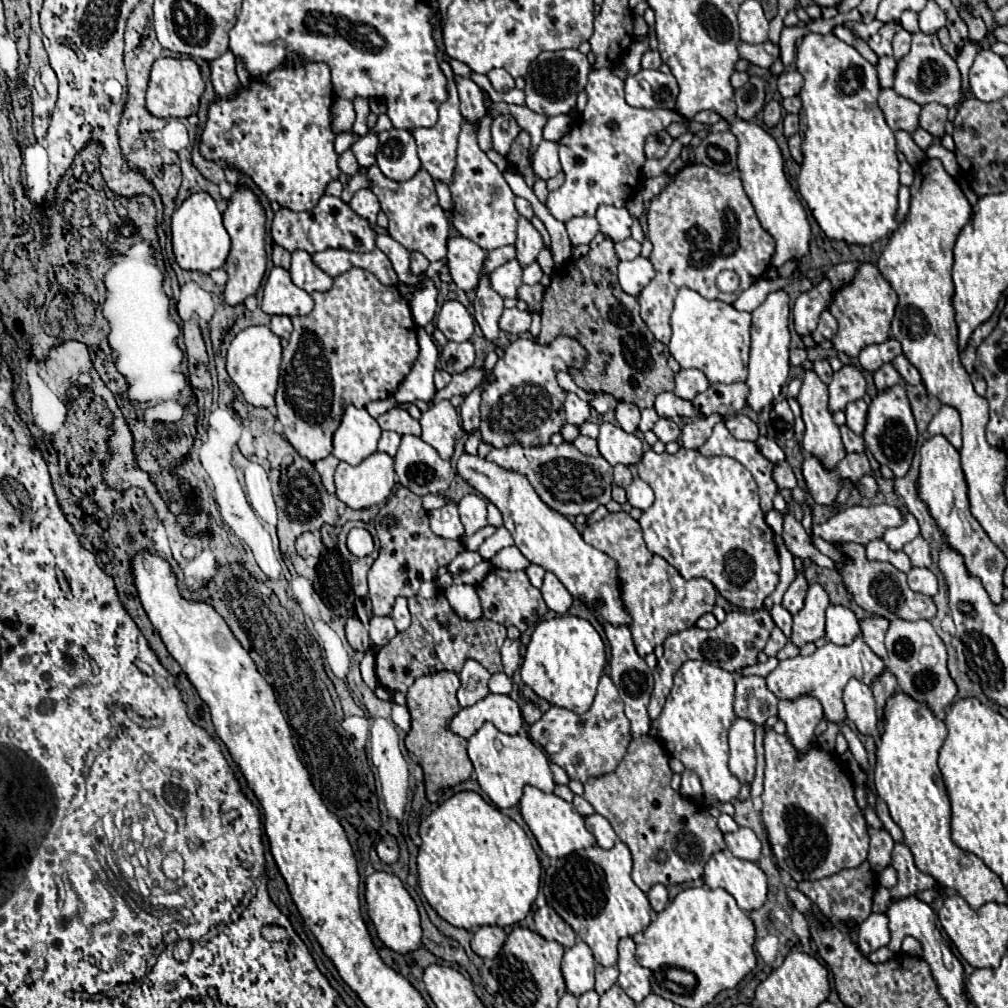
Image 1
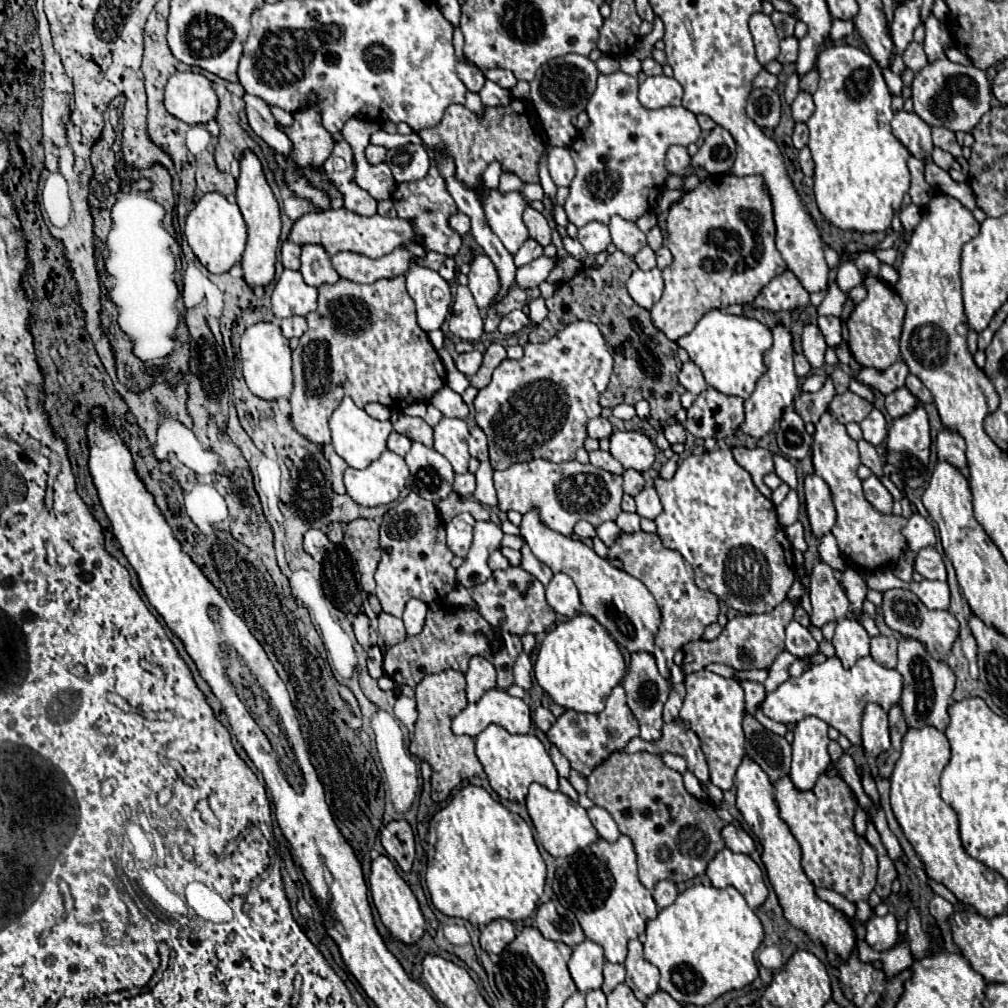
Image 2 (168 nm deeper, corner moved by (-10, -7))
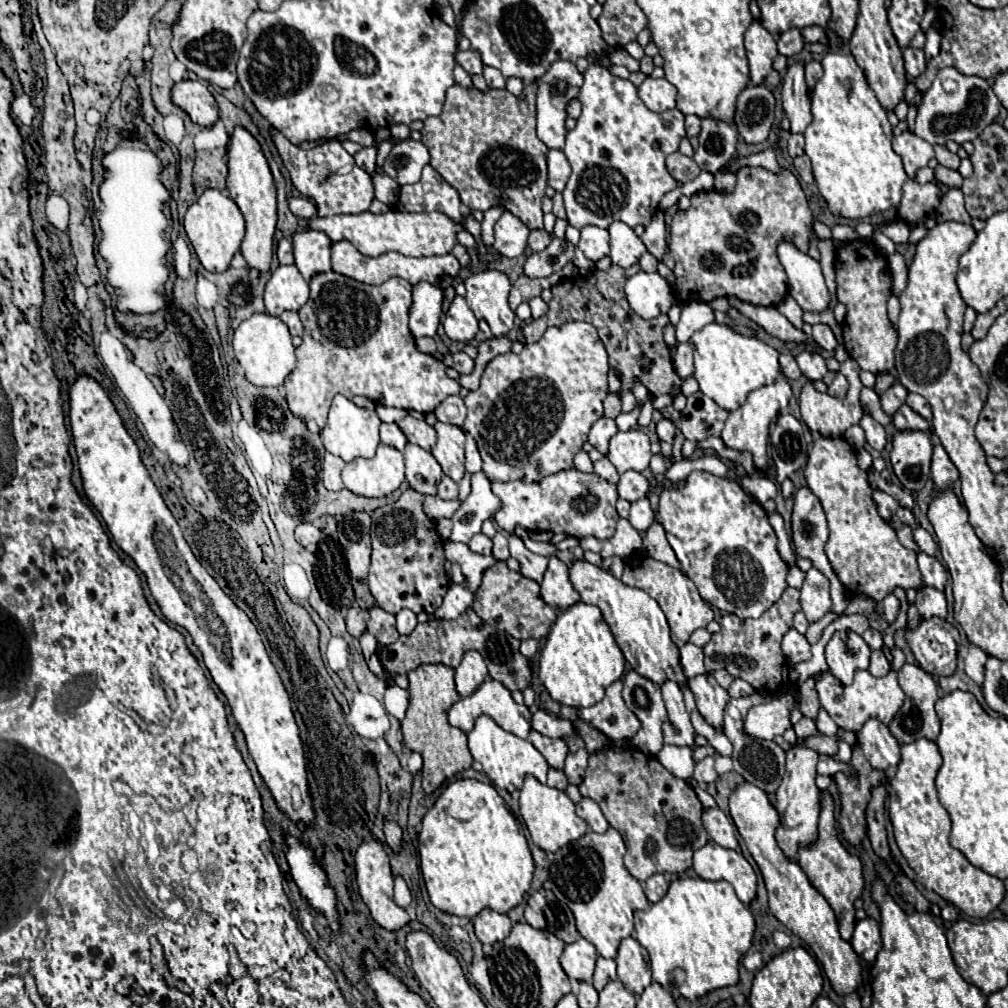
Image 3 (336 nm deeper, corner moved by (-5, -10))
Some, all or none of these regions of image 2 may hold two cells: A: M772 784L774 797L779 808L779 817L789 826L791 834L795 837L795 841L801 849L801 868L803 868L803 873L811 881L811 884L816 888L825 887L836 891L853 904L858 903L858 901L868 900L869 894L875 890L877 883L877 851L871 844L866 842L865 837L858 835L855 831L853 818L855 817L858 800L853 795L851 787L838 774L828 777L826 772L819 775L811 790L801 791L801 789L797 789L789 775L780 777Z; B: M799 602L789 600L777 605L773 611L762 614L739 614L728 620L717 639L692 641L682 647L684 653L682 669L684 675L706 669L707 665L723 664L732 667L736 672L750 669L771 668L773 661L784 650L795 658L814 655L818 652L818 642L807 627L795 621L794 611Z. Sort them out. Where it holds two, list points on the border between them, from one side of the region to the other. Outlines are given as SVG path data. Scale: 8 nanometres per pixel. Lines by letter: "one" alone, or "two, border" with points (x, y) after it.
A: one
B: two, border (794, 618), (785, 627), (784, 646), (786, 649)

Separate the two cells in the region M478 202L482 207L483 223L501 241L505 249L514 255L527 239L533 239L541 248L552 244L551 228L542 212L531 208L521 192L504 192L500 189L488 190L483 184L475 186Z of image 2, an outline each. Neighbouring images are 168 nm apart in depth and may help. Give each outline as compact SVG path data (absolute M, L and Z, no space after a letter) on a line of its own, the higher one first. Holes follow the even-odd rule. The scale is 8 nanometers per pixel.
M483 184L475 186L478 202L482 207L483 223L514 255L530 239L523 222L523 212L529 203L521 192L488 190Z
M528 205L523 212L523 222L527 227L530 239L541 245L541 248L552 244L552 231L542 212Z

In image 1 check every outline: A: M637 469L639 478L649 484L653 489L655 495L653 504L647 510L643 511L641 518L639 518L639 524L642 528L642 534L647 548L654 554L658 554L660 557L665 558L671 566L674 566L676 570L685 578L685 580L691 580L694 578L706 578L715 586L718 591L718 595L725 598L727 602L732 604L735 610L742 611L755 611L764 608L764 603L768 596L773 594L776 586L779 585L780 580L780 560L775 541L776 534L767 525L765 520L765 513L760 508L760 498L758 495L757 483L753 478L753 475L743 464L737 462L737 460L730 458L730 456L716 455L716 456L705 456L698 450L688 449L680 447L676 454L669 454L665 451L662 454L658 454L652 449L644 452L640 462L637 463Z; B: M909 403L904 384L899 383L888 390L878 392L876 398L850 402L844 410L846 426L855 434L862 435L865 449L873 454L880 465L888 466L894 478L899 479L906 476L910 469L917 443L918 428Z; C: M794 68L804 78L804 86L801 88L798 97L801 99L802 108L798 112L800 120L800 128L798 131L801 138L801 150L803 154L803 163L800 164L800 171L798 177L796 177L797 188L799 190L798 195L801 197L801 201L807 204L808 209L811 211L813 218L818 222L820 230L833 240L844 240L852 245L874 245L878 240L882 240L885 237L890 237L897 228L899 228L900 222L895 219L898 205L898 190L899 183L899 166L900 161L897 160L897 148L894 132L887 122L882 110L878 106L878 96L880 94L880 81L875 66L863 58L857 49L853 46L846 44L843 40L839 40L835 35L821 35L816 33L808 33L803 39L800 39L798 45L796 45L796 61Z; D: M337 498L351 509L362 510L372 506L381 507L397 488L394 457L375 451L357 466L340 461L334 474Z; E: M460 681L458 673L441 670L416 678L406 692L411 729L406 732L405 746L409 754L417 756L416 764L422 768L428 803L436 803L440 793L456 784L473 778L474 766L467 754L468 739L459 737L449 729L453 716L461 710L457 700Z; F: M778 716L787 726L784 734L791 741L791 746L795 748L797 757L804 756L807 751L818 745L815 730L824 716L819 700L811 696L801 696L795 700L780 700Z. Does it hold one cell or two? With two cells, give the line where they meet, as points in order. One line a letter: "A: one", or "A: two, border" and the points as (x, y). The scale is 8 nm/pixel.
A: one
B: two, border (869, 400), (866, 417), (863, 434)
C: one
D: one
E: one
F: one

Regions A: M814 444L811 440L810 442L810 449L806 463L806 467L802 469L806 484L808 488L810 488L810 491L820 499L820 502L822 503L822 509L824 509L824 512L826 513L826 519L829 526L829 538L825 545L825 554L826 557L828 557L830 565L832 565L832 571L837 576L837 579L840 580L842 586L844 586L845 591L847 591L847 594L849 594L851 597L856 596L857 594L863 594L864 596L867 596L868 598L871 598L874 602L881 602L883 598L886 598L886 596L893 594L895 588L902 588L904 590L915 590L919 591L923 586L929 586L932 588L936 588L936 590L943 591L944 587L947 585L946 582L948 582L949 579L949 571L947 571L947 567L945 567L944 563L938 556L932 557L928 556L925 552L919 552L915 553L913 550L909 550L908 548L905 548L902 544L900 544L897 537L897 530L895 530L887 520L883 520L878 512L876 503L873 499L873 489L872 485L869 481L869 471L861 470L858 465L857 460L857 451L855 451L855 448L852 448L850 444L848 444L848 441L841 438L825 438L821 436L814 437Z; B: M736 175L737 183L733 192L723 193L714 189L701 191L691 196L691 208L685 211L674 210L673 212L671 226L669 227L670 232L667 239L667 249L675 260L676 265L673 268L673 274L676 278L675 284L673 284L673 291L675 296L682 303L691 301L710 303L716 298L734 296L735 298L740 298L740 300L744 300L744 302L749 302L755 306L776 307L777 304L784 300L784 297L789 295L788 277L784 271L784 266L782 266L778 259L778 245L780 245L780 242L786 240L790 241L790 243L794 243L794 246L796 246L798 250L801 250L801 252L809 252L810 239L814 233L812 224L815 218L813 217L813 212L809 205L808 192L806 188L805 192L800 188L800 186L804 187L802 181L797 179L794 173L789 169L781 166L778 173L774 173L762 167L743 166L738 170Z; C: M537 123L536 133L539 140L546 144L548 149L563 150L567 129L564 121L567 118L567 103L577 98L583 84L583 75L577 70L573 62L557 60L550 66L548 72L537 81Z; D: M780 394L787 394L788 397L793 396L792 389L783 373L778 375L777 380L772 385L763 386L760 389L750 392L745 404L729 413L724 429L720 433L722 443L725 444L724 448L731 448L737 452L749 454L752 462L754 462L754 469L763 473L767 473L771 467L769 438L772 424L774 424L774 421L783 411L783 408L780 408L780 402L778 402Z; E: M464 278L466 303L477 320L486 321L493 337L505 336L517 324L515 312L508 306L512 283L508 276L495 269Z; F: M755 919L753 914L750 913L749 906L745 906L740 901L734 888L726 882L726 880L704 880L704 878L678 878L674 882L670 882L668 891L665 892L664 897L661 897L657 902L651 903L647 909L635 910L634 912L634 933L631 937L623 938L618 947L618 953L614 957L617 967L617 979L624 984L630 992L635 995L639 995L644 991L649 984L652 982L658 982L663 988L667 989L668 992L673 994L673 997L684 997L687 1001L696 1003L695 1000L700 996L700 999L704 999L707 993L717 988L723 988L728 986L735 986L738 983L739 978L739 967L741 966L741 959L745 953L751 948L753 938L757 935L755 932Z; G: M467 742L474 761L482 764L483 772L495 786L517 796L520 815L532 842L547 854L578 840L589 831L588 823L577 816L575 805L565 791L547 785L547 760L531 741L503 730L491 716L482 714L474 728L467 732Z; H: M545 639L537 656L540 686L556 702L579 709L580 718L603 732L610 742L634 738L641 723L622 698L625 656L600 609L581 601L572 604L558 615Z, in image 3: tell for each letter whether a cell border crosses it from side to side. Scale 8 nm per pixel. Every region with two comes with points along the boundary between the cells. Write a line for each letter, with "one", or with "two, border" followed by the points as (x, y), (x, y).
A: two, border (917, 553), (917, 566), (922, 581), (925, 584)
B: one
C: one
D: one
E: one
F: two, border (631, 936), (646, 952), (653, 981)
G: two, border (546, 783), (542, 783), (529, 773), (522, 780), (517, 796)
H: two, border (622, 679), (616, 679), (604, 691), (604, 694), (598, 701), (579, 709)

